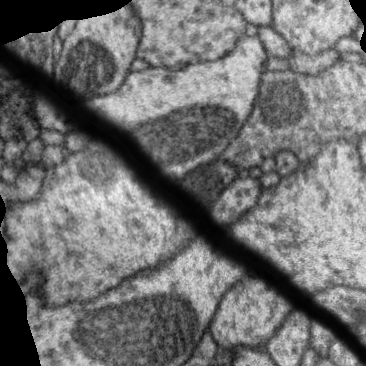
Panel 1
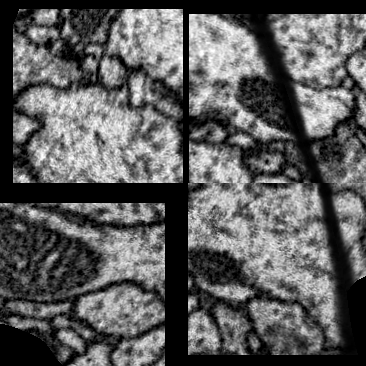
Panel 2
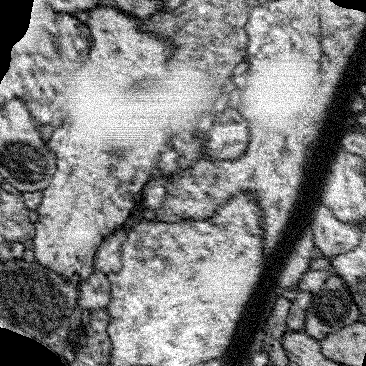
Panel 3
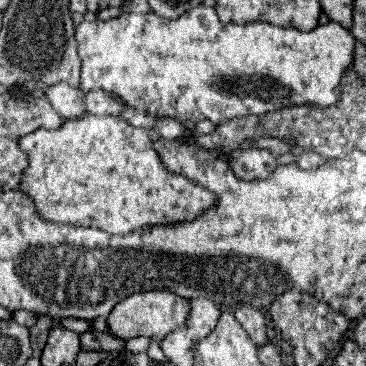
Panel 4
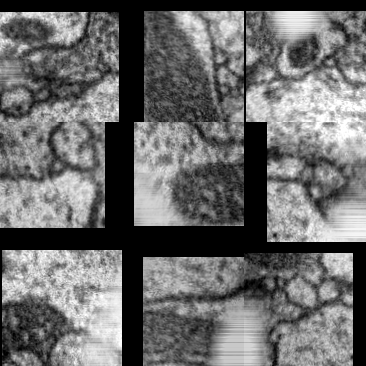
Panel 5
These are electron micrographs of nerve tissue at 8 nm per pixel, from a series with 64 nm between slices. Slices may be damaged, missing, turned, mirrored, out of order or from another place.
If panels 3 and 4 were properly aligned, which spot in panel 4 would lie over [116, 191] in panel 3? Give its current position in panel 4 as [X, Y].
[160, 91]

